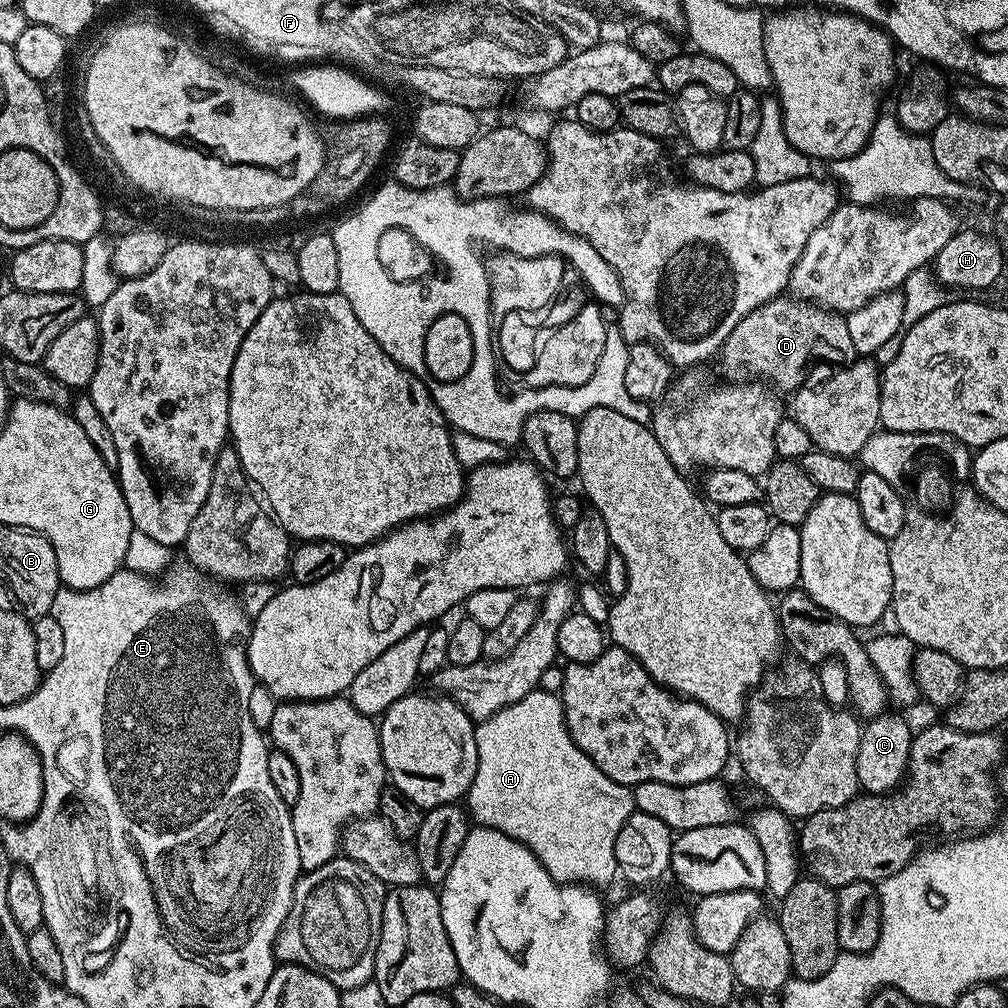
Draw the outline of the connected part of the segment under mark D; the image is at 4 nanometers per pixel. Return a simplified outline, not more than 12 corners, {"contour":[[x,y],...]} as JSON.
{"contour":[[781,294],[726,338],[725,377],[795,390],[857,359],[843,315]]}

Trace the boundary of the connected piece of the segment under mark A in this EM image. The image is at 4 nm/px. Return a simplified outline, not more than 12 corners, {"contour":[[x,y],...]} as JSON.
{"contour":[[541,690],[475,725],[477,825],[560,884],[618,876],[633,789]]}

